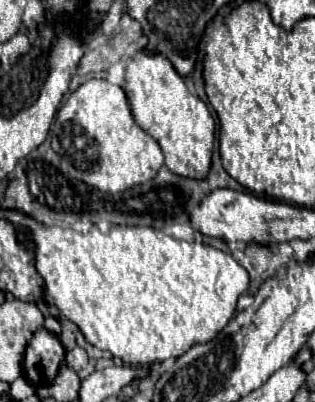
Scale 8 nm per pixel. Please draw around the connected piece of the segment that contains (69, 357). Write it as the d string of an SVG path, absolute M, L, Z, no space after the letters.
M74 347L66 353L66 365L72 367L74 371L80 371L86 363L88 363L88 357L86 357L86 351L82 347Z

